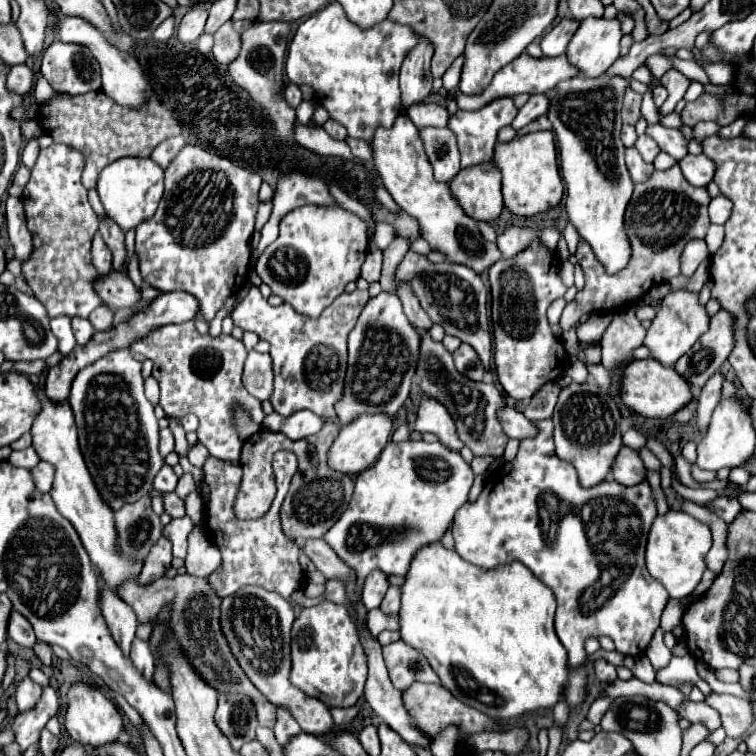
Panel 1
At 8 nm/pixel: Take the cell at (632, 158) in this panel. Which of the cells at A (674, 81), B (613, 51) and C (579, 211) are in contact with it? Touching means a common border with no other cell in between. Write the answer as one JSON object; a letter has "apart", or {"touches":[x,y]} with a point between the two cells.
{"A":"apart","B":"apart","C":{"touches":[627,167]}}

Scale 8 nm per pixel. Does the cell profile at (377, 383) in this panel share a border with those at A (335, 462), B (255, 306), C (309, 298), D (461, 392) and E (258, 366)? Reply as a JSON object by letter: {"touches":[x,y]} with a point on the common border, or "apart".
{"A":{"touches":[368,413]},"B":{"touches":[346,360]},"C":"apart","D":{"touches":[417,358]},"E":"apart"}

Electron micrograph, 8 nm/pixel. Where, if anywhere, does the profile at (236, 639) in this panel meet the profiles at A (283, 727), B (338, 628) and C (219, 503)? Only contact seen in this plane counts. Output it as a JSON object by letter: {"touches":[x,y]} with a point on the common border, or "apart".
{"A":{"touches":[291,715]},"B":{"touches":[290,671]},"C":{"touches":[262,588]}}

